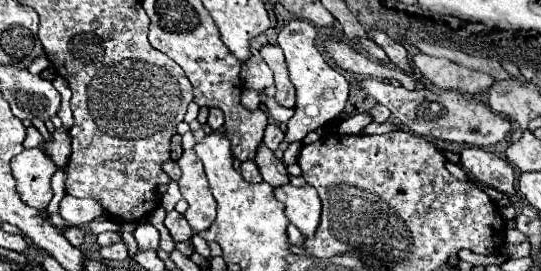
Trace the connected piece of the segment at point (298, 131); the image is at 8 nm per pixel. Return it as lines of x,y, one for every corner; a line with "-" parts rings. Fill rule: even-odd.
299,18
291,20
279,32
279,46
285,54
289,78
297,90
297,106
295,106
293,118
287,122
285,142
303,140
309,132
313,132
313,130
321,128
323,124
327,124
329,120
337,118
343,112
345,102
347,102
349,82
339,70
335,70
333,66
329,66
325,62
323,54
319,52
317,44
315,44
315,36
317,36
315,26
311,26
307,20
299,20

